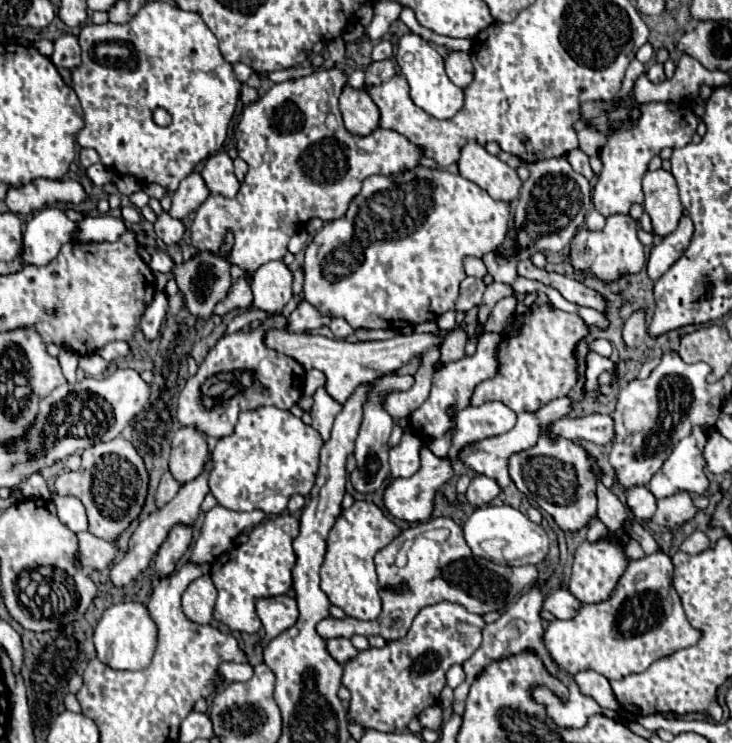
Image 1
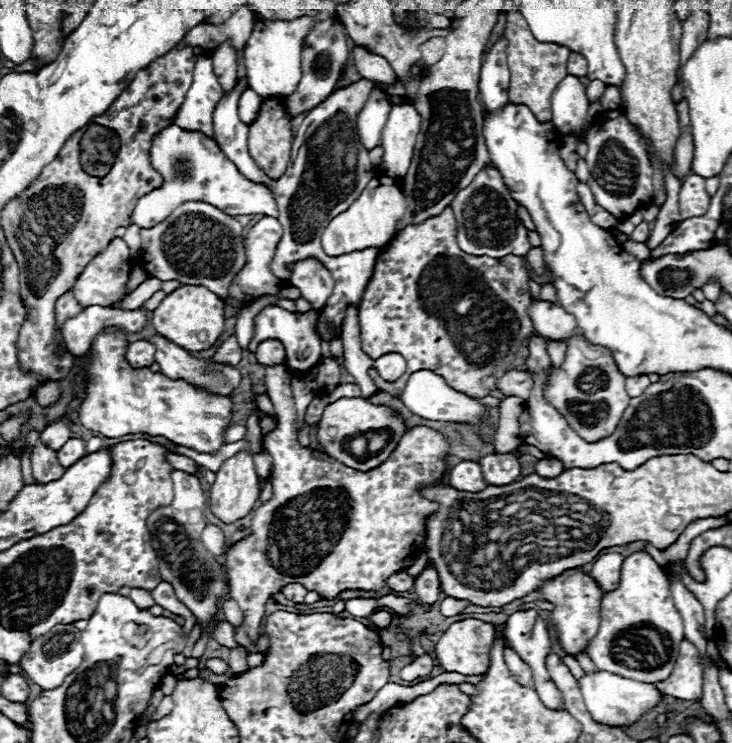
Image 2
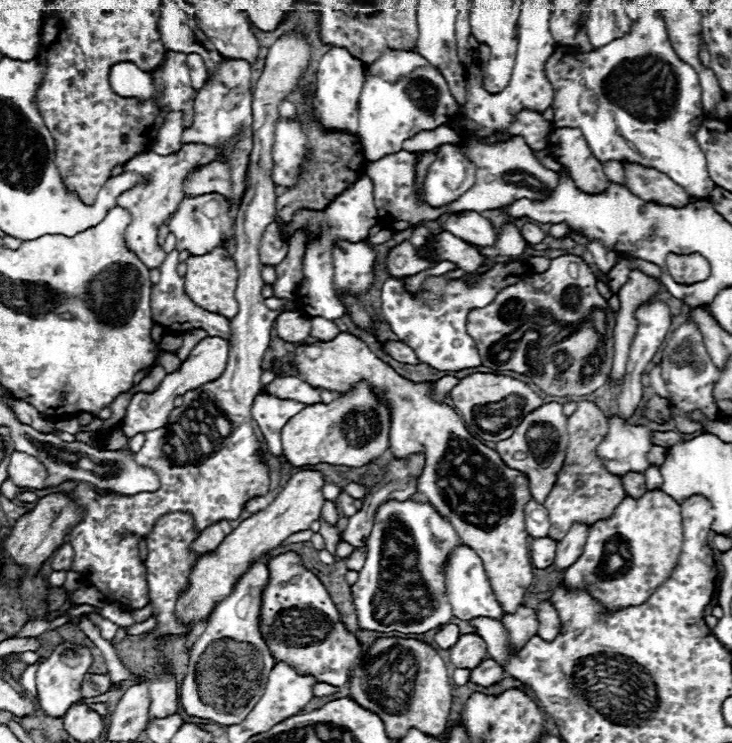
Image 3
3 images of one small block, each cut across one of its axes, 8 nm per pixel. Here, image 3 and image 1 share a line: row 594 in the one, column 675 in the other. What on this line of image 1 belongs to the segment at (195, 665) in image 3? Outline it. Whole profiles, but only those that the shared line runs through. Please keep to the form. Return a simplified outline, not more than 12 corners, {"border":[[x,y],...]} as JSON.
{"border":[[694,226],[678,228],[652,246],[646,272],[658,280],[688,248]]}

